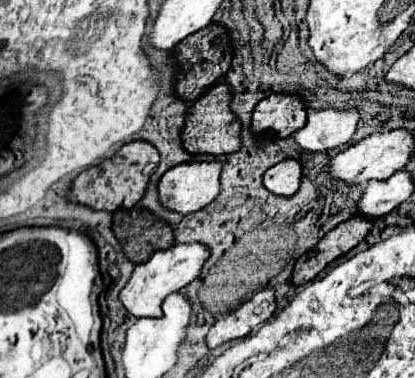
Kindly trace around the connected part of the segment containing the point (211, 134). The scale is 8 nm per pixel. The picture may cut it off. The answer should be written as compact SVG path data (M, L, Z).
M226 80L214 84L208 92L204 92L188 110L186 114L186 124L182 130L182 142L184 148L190 154L230 154L240 150L242 146L242 138L240 138L240 120L238 116L232 112L230 104L232 104L232 92L230 92L230 84Z

